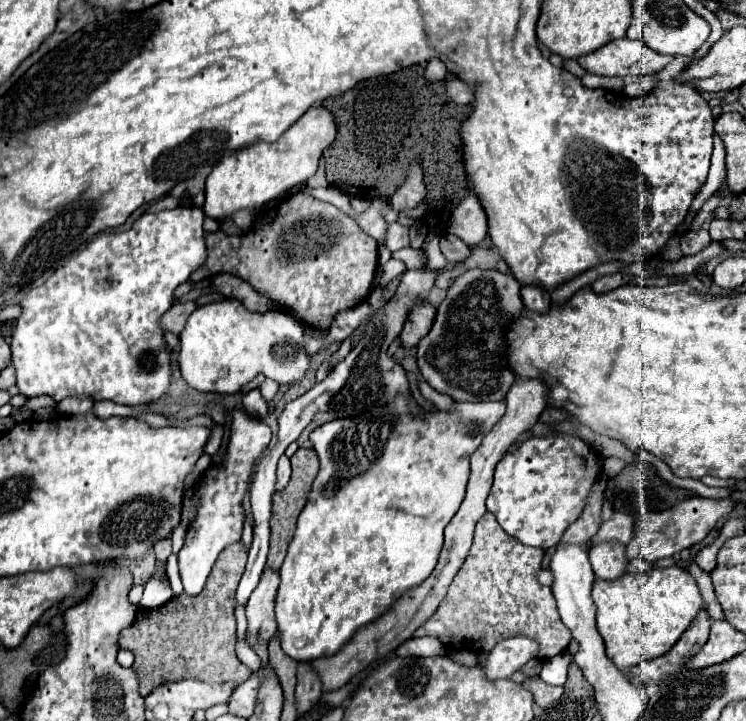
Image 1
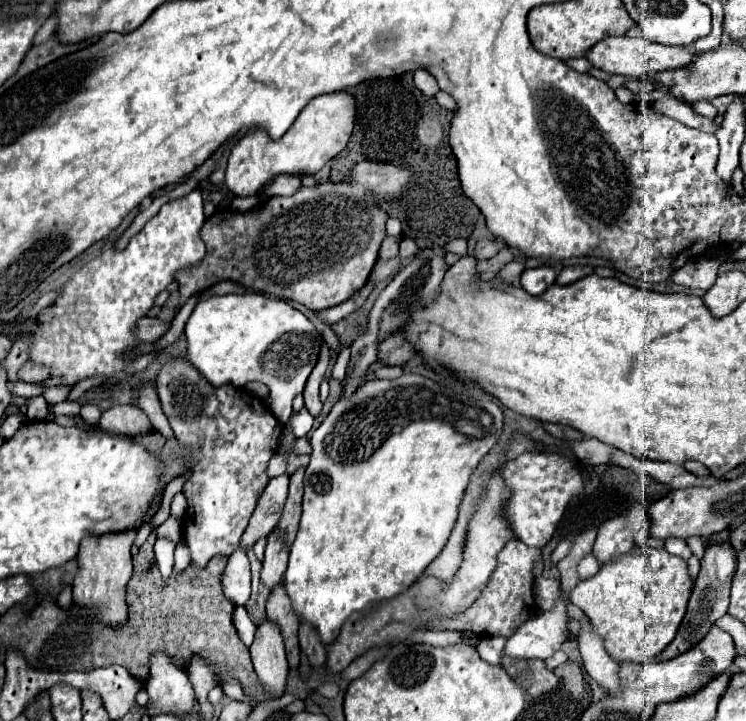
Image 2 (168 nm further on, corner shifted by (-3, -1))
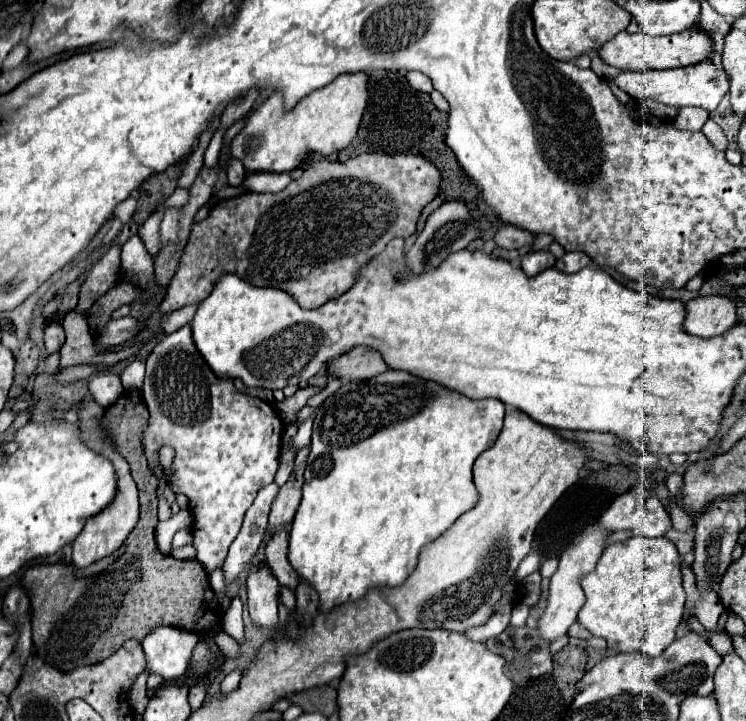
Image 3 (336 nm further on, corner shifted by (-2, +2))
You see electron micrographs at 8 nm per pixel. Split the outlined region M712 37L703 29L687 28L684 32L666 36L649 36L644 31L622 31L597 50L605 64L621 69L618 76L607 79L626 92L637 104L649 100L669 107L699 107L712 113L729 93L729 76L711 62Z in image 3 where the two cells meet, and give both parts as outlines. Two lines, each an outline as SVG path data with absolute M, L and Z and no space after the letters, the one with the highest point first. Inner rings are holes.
M687 28L684 32L666 36L649 36L644 31L629 33L622 31L608 40L597 50L597 56L605 64L621 69L621 71L635 70L668 70L692 66L710 59L713 54L712 37L703 29Z
M711 60L683 68L668 70L635 70L621 71L618 76L607 79L607 83L615 85L626 92L637 104L639 100L649 100L669 107L699 107L712 113L720 105L720 101L729 93L729 76L726 71L716 68Z

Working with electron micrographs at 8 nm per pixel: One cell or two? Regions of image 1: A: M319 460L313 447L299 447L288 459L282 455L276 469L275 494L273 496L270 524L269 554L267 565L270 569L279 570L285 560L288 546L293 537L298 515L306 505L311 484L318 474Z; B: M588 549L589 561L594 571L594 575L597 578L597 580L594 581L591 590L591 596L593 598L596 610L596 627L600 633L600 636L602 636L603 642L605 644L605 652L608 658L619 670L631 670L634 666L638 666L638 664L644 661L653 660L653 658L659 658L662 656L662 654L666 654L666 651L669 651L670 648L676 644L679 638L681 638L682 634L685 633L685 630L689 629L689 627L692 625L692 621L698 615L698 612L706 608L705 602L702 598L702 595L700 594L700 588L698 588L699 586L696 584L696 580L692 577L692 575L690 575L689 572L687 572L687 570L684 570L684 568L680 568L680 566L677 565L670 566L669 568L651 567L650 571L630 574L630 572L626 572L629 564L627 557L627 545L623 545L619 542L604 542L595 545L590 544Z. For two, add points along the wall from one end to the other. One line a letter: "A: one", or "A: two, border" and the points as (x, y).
A: two, border (289, 458), (290, 476), (288, 482), (282, 489), (275, 491)
B: two, border (626, 572), (612, 580), (597, 579)

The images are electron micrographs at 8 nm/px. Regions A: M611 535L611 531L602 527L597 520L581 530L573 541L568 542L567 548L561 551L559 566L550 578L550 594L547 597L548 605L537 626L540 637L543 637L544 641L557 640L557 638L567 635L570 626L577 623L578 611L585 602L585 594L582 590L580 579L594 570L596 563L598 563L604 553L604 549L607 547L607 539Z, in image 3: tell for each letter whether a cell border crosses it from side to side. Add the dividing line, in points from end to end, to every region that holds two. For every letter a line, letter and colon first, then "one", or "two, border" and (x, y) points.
A: one

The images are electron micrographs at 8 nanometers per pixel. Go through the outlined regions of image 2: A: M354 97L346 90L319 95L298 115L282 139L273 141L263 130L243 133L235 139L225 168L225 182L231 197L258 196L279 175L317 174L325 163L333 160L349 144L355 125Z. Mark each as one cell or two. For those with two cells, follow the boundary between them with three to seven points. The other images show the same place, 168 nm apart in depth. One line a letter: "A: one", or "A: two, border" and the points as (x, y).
A: one

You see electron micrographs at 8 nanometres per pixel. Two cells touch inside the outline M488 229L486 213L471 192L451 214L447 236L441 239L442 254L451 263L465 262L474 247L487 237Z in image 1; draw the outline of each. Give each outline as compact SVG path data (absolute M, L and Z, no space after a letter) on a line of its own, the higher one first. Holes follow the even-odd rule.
M471 192L455 207L450 217L447 234L454 235L474 249L488 235L488 222L477 195Z
M447 234L441 239L441 252L449 262L458 263L465 262L471 256L473 249L466 245L462 240L454 235Z

